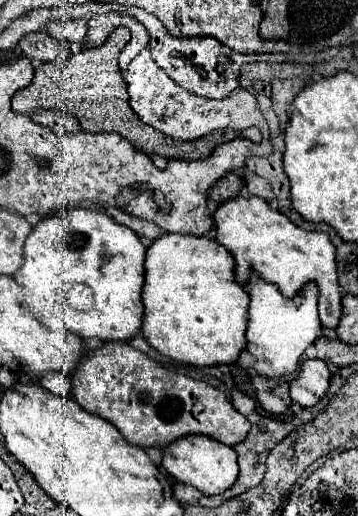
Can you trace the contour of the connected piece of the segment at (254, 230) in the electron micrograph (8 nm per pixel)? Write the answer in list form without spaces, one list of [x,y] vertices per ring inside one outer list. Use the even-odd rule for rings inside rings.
[[[233,197],[215,213],[217,241],[227,247],[236,265],[279,287],[285,297],[295,295],[301,285],[315,281],[319,287],[319,319],[323,327],[335,329],[341,317],[341,291],[337,283],[335,247],[325,231],[303,231],[287,215],[271,209],[261,197]]]

